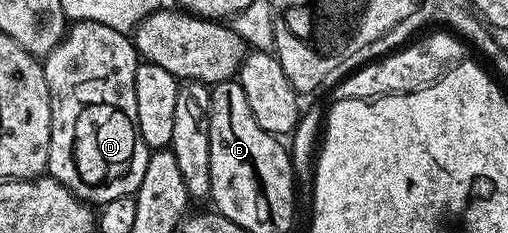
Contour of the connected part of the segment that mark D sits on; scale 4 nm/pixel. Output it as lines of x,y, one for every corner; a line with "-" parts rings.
73,21
64,39
43,59
46,84
50,88
50,112
54,115
47,173
89,204
135,195
148,167
150,151
138,128
138,104
134,96
138,55
133,39
124,33
123,29
115,30
106,24

